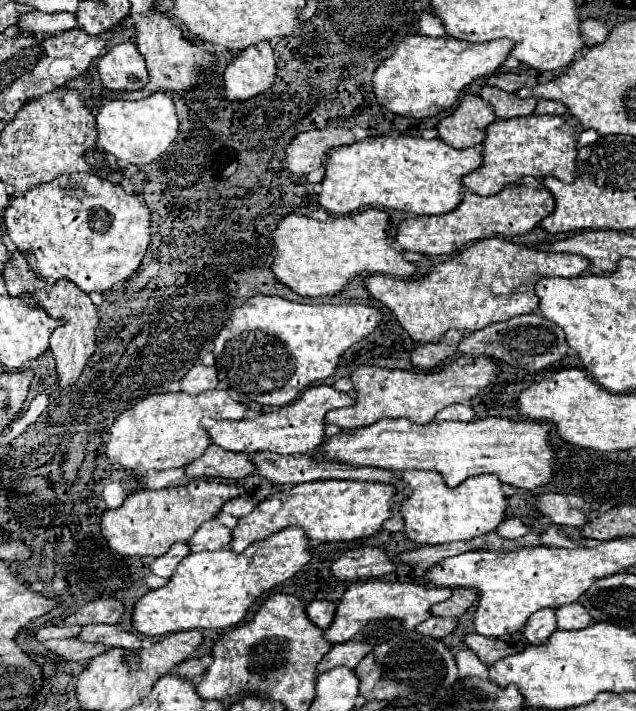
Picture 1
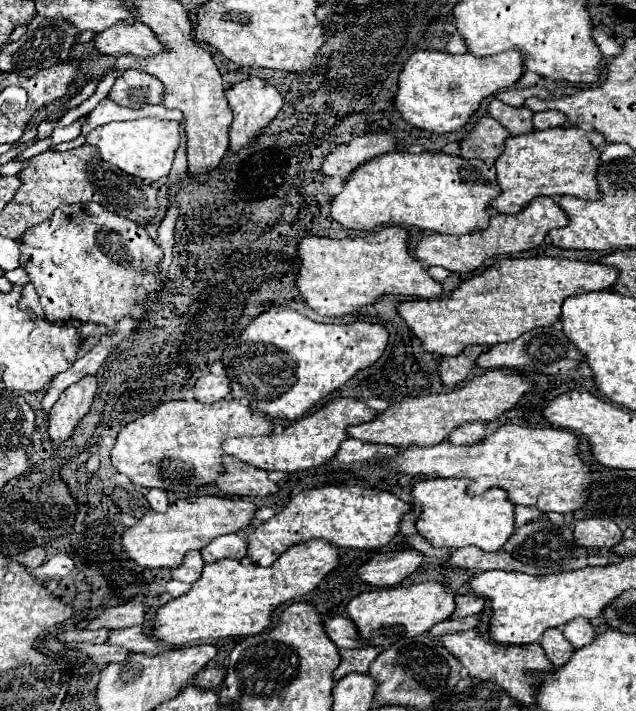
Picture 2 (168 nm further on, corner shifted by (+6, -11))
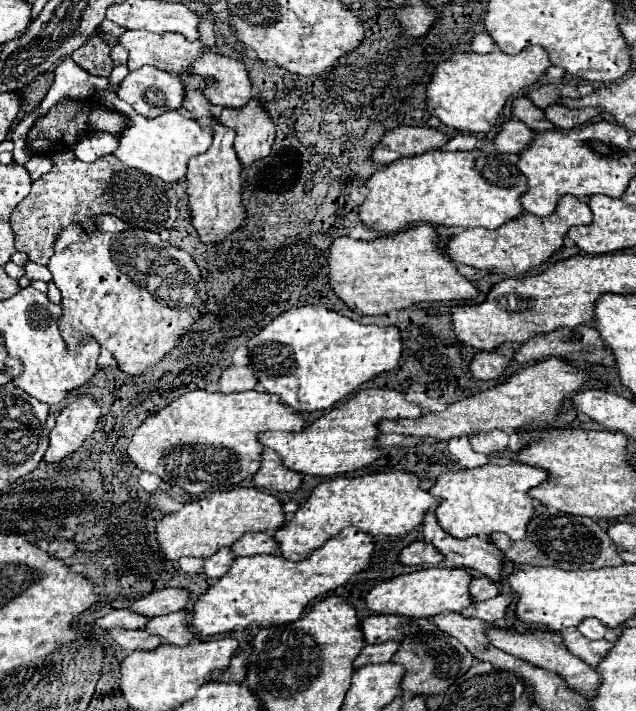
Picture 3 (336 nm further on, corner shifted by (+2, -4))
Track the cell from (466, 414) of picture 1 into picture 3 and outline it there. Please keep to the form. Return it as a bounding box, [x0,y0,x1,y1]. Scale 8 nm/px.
[470,430,508,454]

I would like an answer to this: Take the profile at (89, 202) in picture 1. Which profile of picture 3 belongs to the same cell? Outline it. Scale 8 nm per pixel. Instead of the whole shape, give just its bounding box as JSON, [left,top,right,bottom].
[48,216,206,376]

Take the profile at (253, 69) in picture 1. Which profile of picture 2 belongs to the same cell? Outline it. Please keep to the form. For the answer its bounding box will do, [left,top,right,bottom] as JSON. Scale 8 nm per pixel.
[226,77,284,151]

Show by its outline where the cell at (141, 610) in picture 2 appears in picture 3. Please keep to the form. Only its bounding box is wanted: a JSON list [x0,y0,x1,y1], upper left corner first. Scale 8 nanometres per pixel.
[128,588,188,618]

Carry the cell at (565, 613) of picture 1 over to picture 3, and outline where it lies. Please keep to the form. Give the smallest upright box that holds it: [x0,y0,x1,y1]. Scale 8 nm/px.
[576,618,606,640]

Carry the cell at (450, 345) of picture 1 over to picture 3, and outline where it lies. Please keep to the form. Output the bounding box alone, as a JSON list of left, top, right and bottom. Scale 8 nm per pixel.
[470,344,520,380]

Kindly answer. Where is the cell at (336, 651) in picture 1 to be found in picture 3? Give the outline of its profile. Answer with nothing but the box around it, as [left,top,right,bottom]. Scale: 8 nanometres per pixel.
[354,642,398,668]

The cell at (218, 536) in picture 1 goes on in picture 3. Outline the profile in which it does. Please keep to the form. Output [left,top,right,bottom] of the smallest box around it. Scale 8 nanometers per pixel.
[230,532,278,556]

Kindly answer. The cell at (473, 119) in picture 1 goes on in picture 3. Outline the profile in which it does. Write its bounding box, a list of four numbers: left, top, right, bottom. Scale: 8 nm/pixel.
[492,120,534,154]

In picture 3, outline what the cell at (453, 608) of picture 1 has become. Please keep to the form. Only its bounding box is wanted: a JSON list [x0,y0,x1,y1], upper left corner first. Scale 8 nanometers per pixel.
[470,578,498,602]

